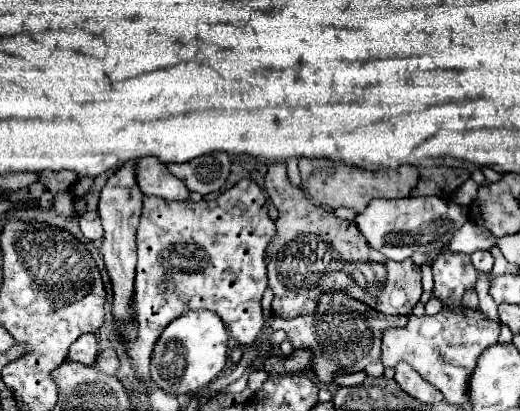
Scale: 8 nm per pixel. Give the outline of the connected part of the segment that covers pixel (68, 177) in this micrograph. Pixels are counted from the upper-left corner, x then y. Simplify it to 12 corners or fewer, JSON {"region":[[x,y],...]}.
{"region":[[44,171],[40,183],[52,193],[70,189],[72,171]]}

